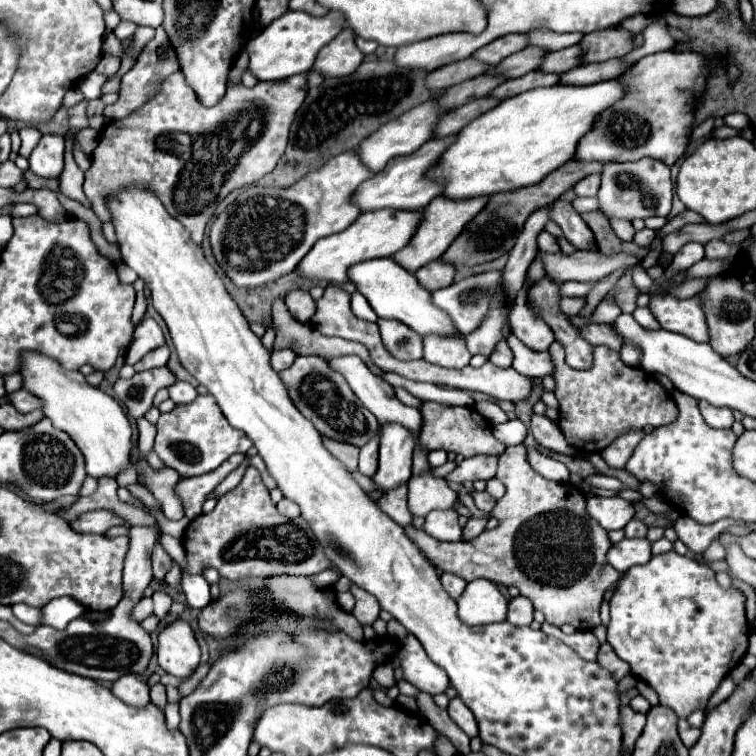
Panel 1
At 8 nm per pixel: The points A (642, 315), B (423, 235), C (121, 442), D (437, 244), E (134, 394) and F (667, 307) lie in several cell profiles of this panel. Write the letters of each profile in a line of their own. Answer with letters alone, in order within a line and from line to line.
A
B D
C
E
F

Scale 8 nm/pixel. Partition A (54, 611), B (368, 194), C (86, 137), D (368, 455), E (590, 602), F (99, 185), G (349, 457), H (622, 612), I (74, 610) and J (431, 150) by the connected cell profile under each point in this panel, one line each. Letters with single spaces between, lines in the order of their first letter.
A I
B J
C
D
E
F
G
H

